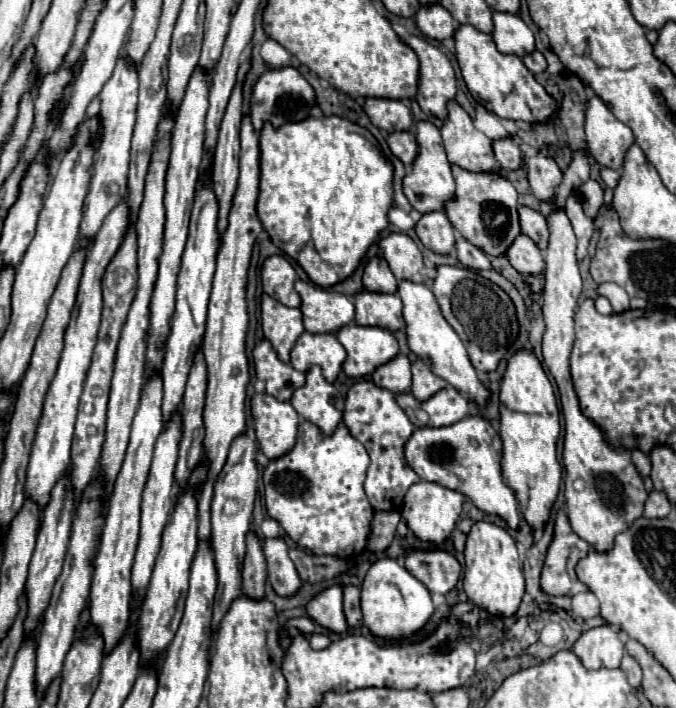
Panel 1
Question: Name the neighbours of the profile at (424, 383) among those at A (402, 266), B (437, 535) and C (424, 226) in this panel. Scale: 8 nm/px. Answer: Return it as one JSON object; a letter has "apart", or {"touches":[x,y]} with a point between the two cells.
{"A":"apart","B":"apart","C":"apart"}

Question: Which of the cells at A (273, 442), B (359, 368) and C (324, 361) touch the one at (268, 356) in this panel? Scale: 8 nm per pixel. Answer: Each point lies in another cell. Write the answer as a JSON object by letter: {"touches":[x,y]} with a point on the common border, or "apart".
{"A":{"touches":[276,397]},"B":"apart","C":{"touches":[295,368]}}

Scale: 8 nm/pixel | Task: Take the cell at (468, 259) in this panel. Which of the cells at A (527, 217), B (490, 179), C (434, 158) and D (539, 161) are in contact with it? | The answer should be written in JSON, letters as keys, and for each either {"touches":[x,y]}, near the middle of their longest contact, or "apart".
{"A":"apart","B":{"touches":[472,243]},"C":"apart","D":"apart"}

